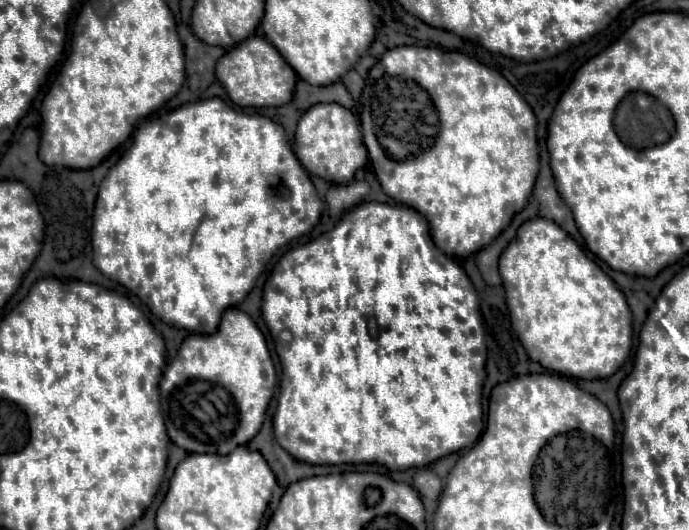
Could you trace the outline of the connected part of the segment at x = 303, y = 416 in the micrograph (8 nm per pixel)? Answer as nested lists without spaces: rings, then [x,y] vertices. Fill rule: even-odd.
[[[361,203],[336,225],[333,231],[323,233],[319,239],[312,240],[297,249],[291,249],[275,265],[269,281],[263,289],[263,319],[271,337],[275,339],[275,351],[279,355],[282,367],[280,378],[277,413],[273,417],[273,429],[277,443],[293,455],[297,461],[311,465],[341,465],[341,463],[379,463],[391,471],[425,467],[449,453],[473,445],[483,431],[483,381],[485,373],[485,329],[483,317],[479,311],[479,299],[473,283],[465,271],[445,253],[441,253],[429,235],[427,219],[405,205],[387,205],[387,203]],[[283,333],[289,333],[289,339],[281,339]]]

